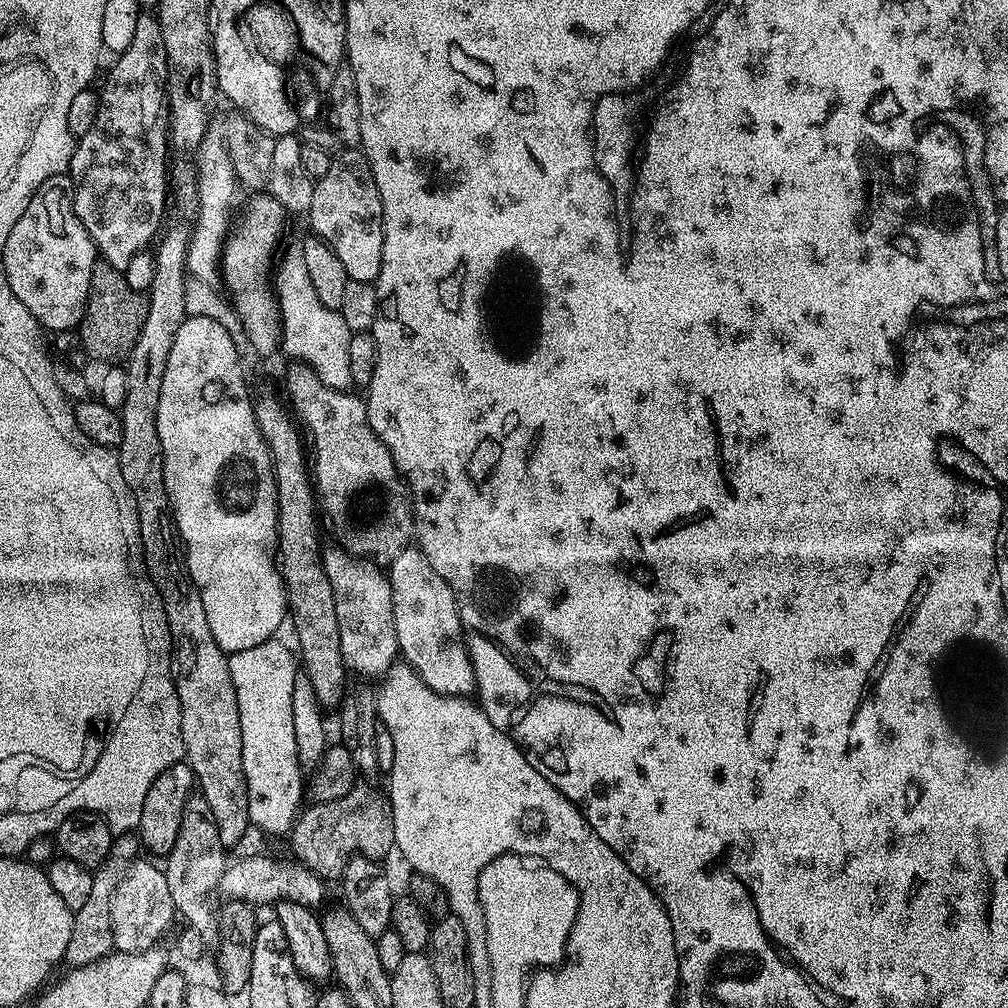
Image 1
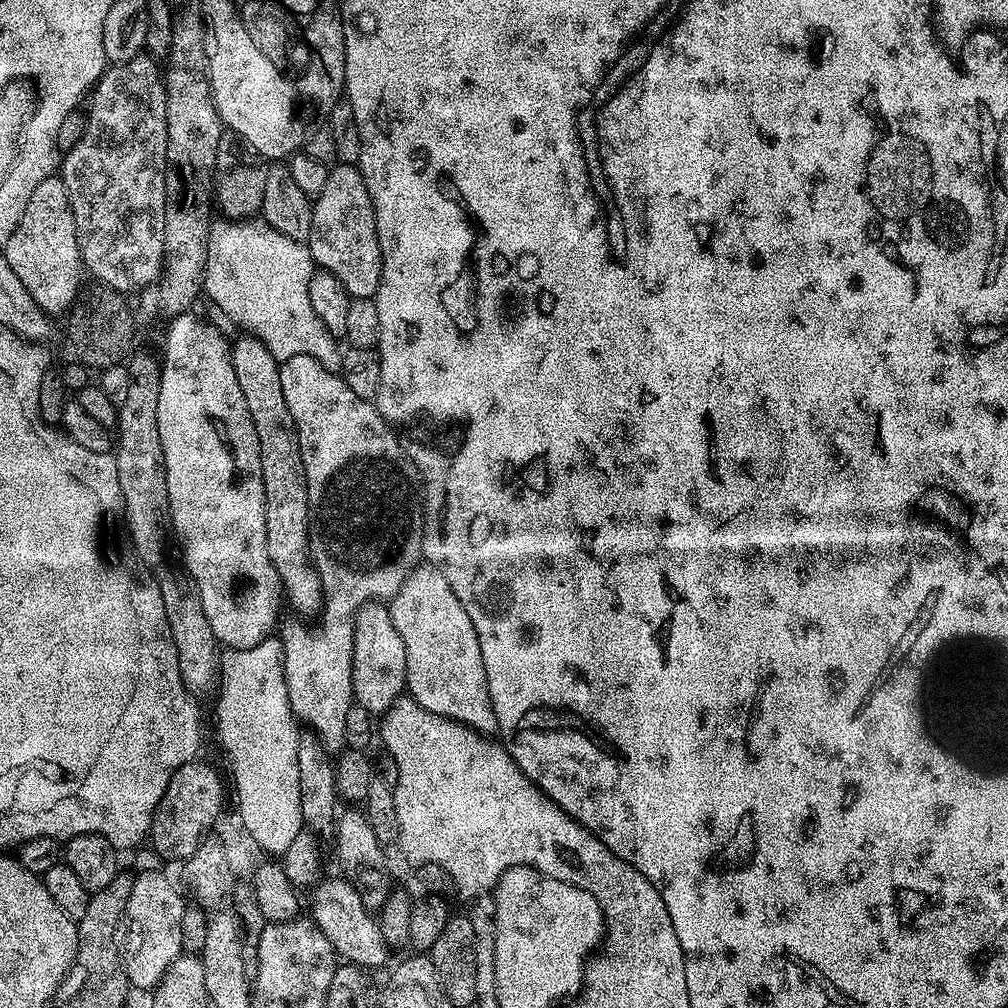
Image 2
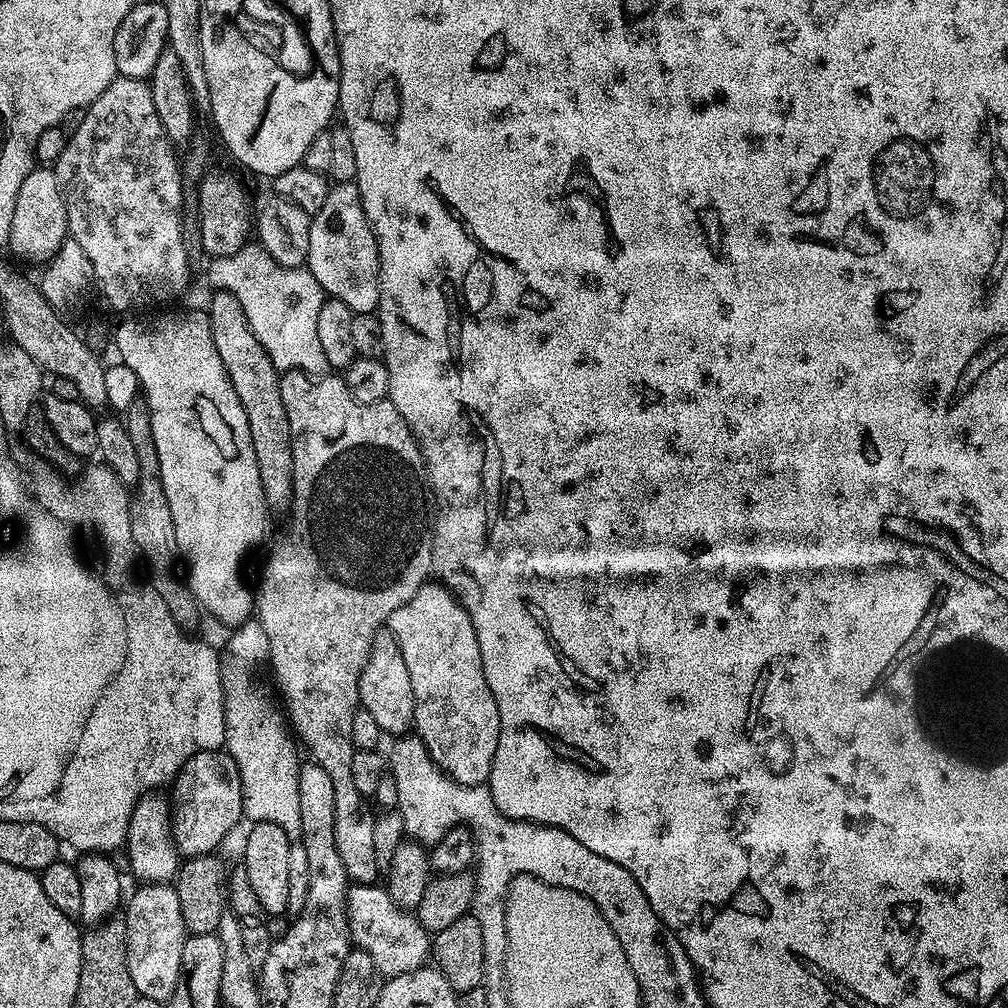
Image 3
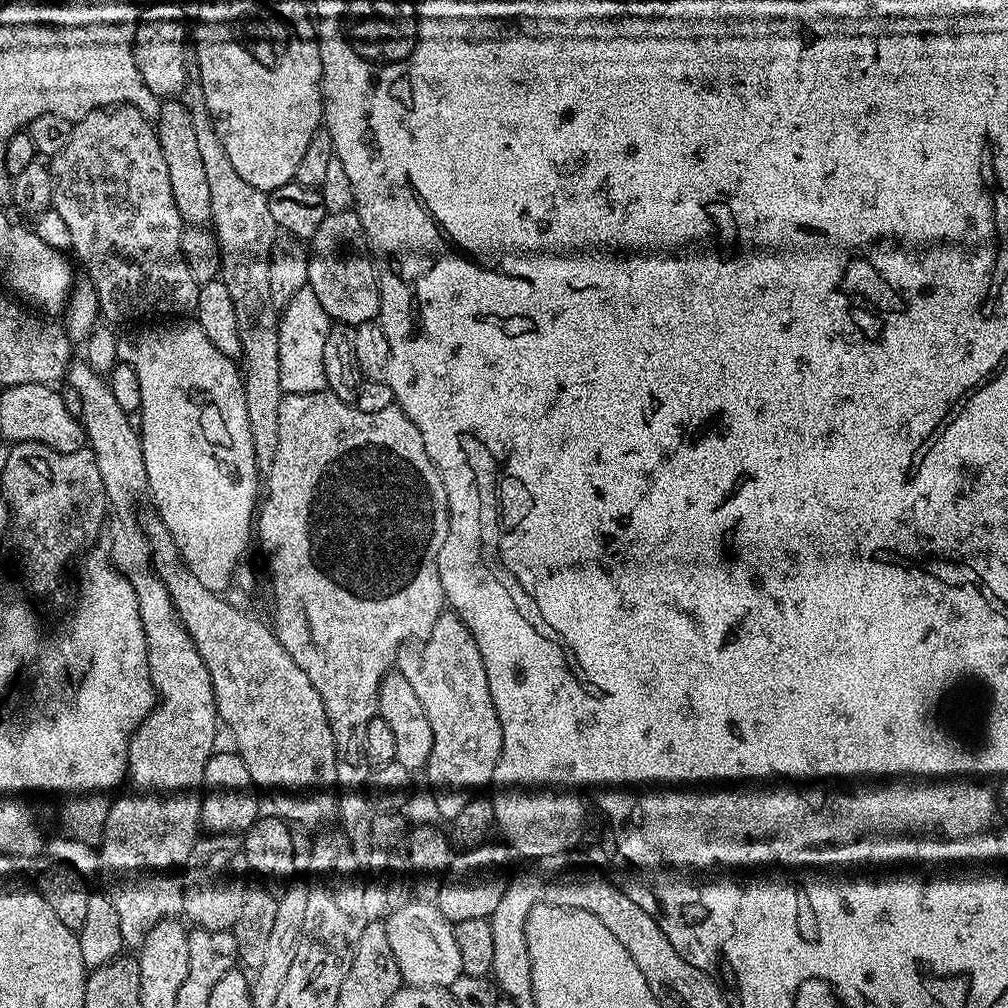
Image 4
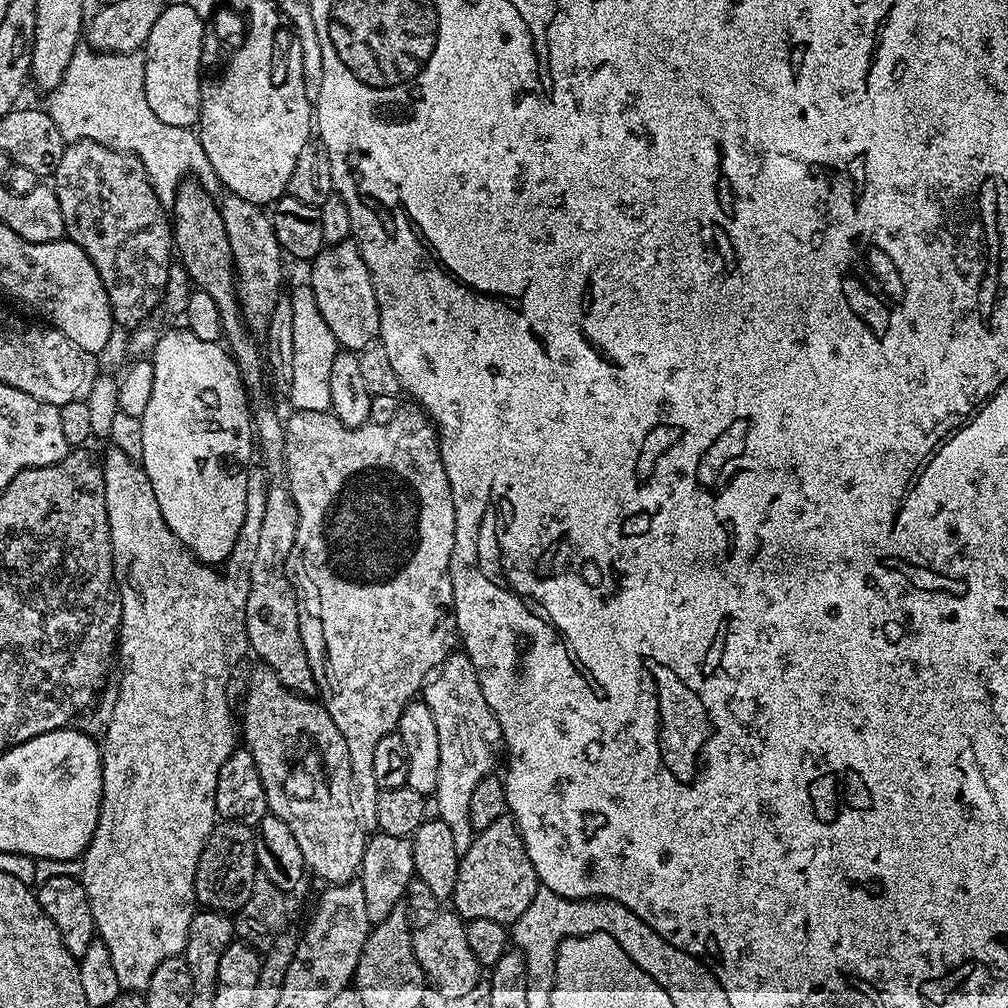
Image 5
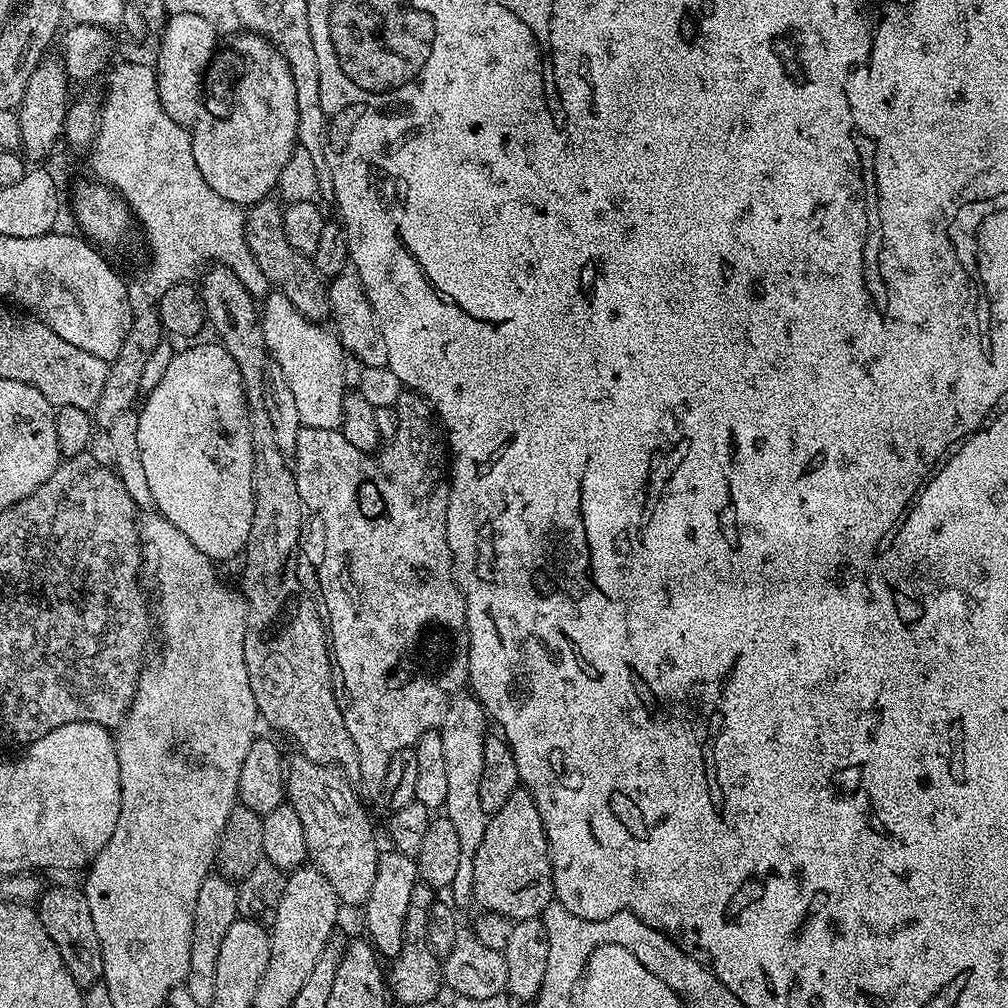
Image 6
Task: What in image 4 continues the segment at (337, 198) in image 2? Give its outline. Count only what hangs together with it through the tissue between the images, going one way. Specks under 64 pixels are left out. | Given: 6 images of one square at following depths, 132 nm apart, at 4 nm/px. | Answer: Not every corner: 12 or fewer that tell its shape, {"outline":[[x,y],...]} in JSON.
{"outline":[[356,211],[310,241],[307,287],[335,323],[379,317],[380,282]]}

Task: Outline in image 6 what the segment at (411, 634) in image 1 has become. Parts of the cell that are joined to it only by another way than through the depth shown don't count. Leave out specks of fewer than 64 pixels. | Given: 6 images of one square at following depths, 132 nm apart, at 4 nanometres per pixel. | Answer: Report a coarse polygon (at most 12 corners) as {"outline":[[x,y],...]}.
{"outline":[[471,694],[453,699],[442,727],[443,815],[458,833],[457,905],[472,900],[482,810],[486,713]]}

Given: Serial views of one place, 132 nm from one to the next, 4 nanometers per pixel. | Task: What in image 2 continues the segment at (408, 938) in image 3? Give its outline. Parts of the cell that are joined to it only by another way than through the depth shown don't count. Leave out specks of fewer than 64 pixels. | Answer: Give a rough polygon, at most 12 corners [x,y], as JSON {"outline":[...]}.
{"outline":[[349,880],[317,892],[314,919],[337,957],[369,970],[390,945]]}

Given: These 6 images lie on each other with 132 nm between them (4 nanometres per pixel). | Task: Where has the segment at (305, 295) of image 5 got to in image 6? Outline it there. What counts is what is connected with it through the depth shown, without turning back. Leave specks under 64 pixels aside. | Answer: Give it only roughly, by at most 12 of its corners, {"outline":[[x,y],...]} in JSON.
{"outline":[[272,290],[258,319],[306,428],[339,429],[346,348]]}

